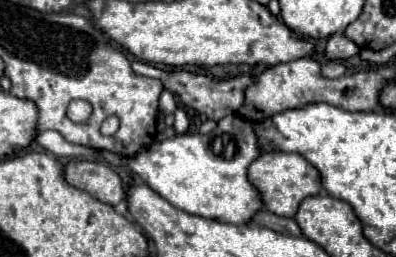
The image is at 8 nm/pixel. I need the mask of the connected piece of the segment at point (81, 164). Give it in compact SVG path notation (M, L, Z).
M70 161L66 165L66 181L108 205L118 205L124 197L120 175L98 161Z

